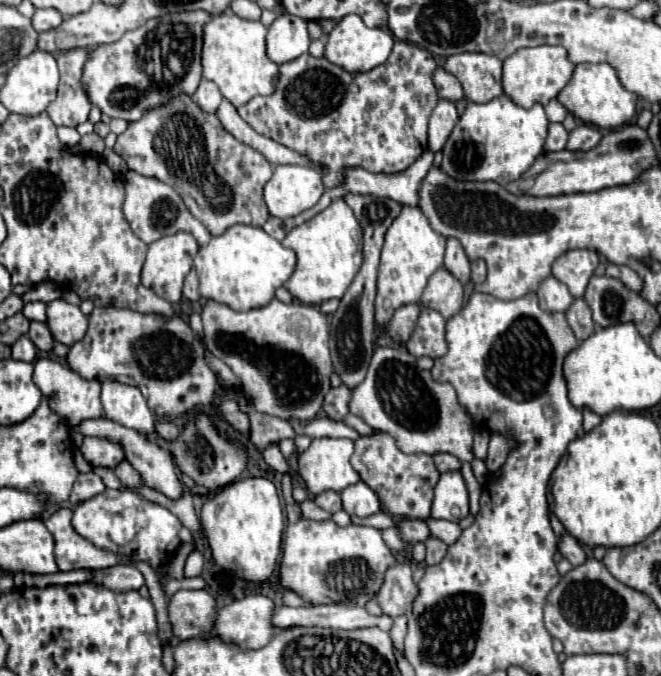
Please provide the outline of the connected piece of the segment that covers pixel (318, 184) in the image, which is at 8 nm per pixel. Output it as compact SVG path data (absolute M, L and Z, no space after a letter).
M280 164L264 186L264 200L272 216L290 218L312 208L322 192L322 178L314 168Z

